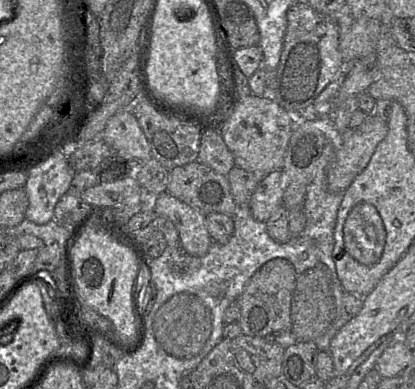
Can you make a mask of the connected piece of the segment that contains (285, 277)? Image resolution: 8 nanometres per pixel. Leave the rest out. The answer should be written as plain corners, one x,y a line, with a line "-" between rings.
274,258
266,262
249,280
238,298
240,304
239,325
242,334
268,336
291,330
291,304
296,288
297,273
291,262

